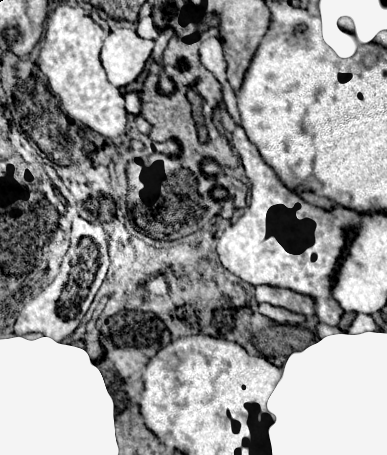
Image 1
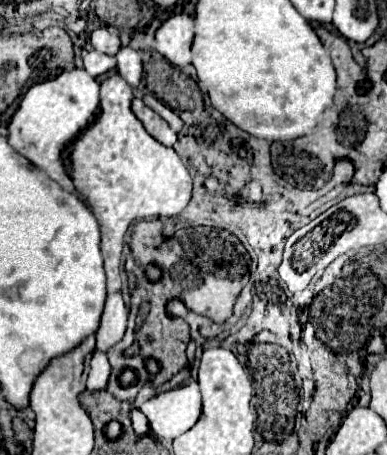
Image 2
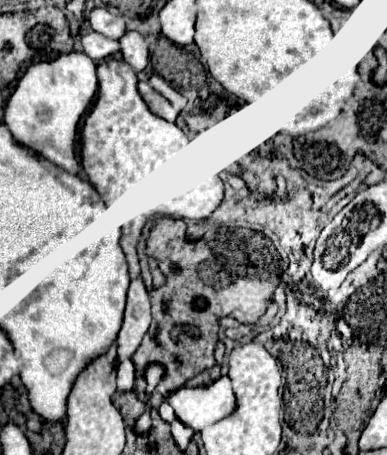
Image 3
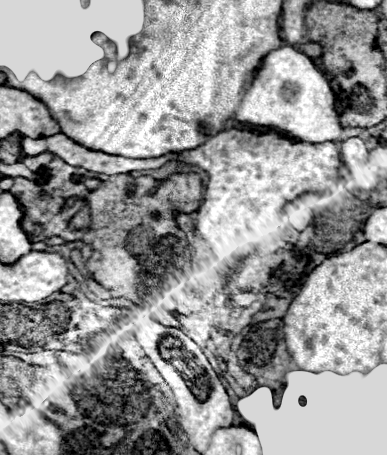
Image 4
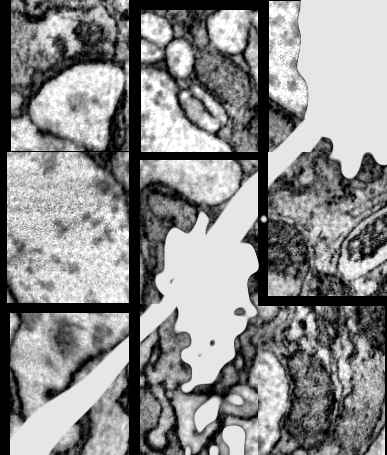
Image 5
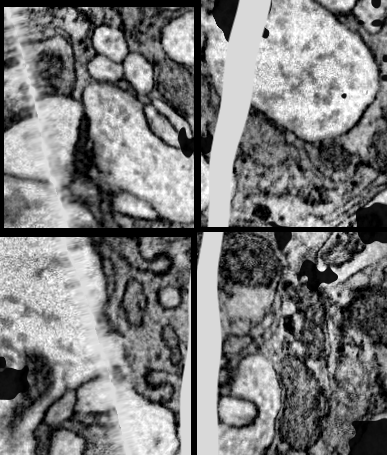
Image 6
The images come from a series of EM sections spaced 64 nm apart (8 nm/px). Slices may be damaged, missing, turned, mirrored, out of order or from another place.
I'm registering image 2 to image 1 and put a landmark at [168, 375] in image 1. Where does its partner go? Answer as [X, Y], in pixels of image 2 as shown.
[287, 111]

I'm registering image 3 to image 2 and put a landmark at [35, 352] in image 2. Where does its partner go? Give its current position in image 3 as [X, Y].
[60, 352]

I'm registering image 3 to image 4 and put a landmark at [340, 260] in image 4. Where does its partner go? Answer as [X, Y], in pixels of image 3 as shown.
[216, 63]

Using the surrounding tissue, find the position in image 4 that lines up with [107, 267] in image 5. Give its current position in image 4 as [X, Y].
[122, 132]

